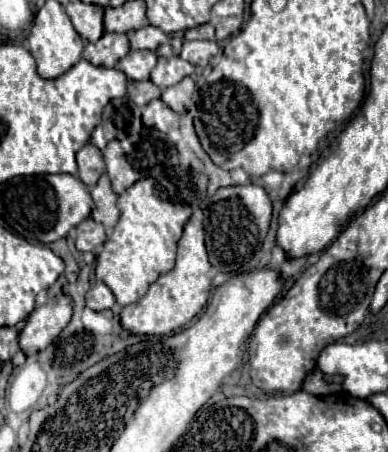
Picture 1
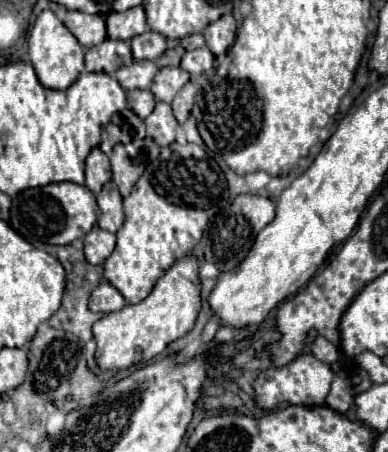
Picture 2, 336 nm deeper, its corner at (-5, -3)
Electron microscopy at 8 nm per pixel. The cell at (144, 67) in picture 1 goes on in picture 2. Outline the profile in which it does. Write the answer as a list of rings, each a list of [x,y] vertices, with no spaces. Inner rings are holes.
[[[133,61],[129,67],[117,71],[115,79],[127,91],[131,89],[149,89],[155,73],[159,71],[155,61]]]

